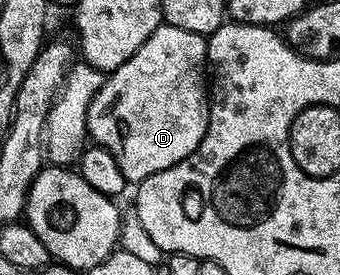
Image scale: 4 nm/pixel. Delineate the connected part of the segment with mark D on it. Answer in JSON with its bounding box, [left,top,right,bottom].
[88,25,210,183]

